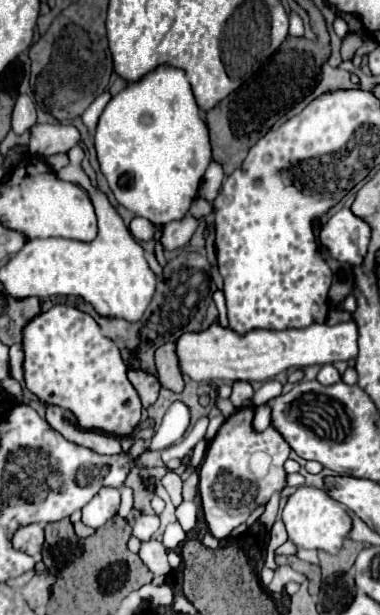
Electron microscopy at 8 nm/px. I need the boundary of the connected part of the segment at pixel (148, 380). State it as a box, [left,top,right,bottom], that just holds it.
[129,369,159,409]

